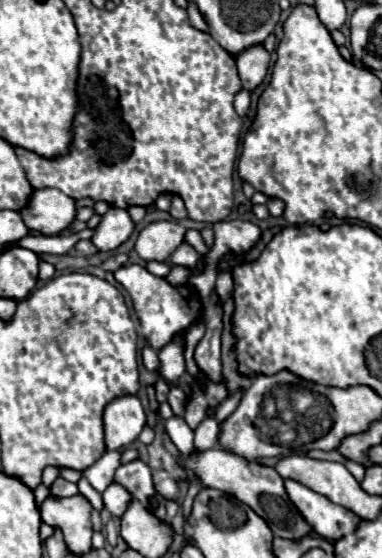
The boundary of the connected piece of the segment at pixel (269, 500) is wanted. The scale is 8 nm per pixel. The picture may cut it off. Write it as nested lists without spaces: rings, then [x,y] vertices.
[[[213,448],[205,450],[201,454],[193,452],[189,456],[181,456],[179,462],[189,470],[189,474],[197,474],[201,478],[203,486],[223,490],[223,492],[235,496],[237,500],[241,500],[243,504],[247,504],[253,512],[257,512],[269,524],[269,528],[273,530],[275,536],[299,540],[313,530],[305,522],[305,518],[299,514],[299,510],[293,506],[293,502],[289,500],[285,486],[283,486],[283,478],[273,468],[257,464],[257,462],[249,462],[237,454],[221,452],[221,450],[213,450]]]

